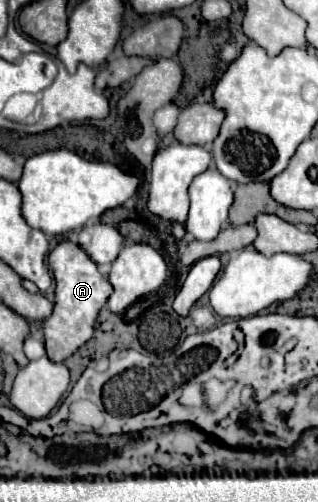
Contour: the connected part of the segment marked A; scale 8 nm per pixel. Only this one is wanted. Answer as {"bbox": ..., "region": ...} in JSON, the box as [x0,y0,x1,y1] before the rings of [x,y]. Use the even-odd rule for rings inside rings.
{"bbox":[43,241,113,363],"region":[[[63,241],[51,251],[49,267],[55,277],[55,307],[49,319],[43,321],[43,335],[49,359],[53,359],[53,363],[59,363],[71,357],[83,343],[93,337],[97,313],[107,303],[113,287],[107,277],[97,271],[97,265],[89,259],[89,255],[71,241]]]}

